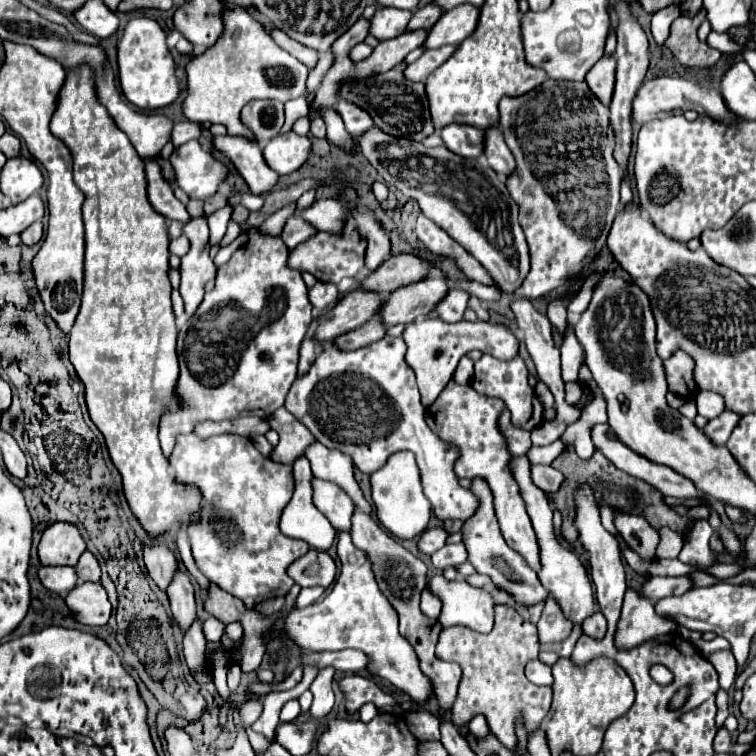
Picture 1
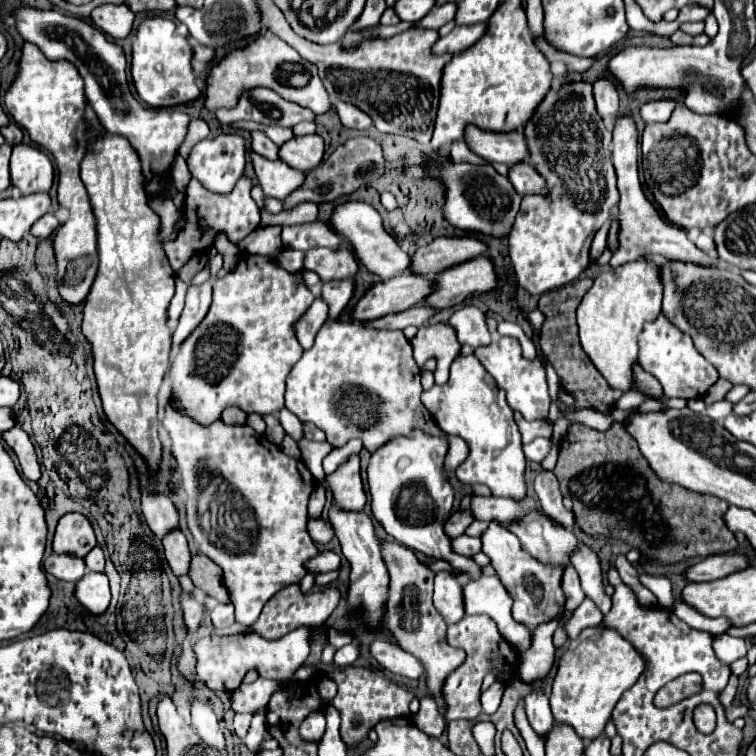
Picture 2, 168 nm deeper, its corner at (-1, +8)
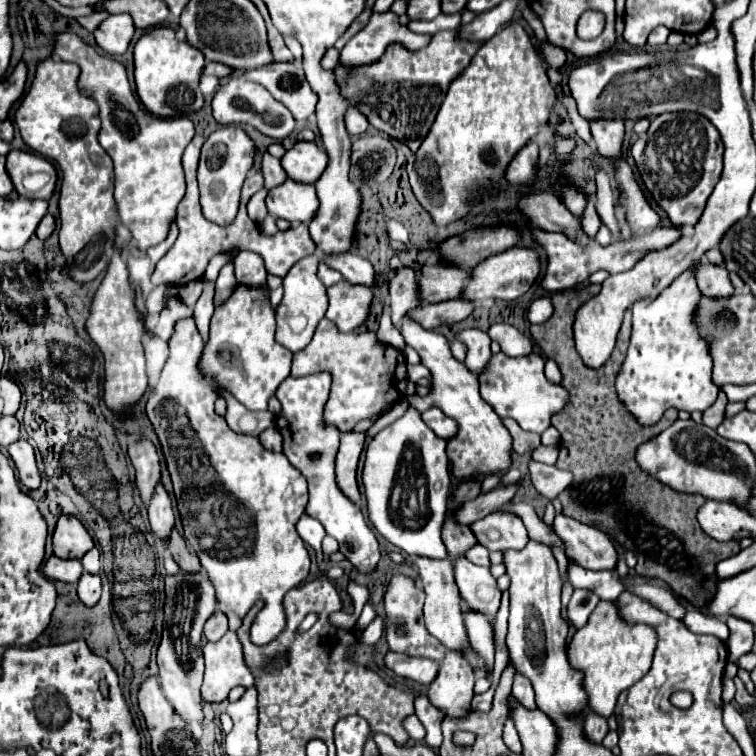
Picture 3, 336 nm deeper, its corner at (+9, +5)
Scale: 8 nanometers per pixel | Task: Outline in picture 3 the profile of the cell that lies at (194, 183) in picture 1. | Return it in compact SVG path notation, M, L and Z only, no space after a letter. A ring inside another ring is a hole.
M222 127L206 139L206 143L202 145L198 173L196 173L200 185L200 205L206 219L218 225L232 223L232 217L236 215L238 201L240 201L240 187L246 179L246 173L252 167L252 161L254 161L254 143L240 127ZM220 143L226 145L226 155L212 157L212 149Z

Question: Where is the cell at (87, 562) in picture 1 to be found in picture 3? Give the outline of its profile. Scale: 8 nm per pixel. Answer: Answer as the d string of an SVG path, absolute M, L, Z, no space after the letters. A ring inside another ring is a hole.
M90 549L84 557L82 557L82 567L88 571L88 573L98 573L98 549Z

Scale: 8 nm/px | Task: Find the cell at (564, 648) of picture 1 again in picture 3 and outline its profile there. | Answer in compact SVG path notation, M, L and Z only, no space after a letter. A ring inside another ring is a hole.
M574 589L572 599L568 603L568 621L570 621L570 625L574 625L576 629L584 627L590 613L598 605L598 601L600 599L594 593L588 593L586 589Z

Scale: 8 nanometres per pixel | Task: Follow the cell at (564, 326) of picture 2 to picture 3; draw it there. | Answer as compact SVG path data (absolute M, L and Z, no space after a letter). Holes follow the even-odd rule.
M586 285L582 289L554 293L550 297L554 307L552 317L542 325L530 327L532 341L540 347L540 353L546 359L562 361L562 387L570 393L568 405L560 411L560 417L552 417L552 425L560 431L560 457L556 467L574 475L572 485L558 495L562 513L580 523L602 529L610 539L636 555L640 563L638 575L662 579L676 595L688 599L704 613L704 601L712 597L712 589L716 589L718 581L714 573L716 561L738 553L740 545L738 541L714 541L700 529L696 513L704 505L704 497L676 493L666 485L660 485L656 479L644 475L634 461L634 449L640 441L652 439L660 429L672 425L672 421L678 419L678 411L668 409L660 423L644 427L618 399L614 383L630 341L630 311L624 315L620 337L612 353L614 357L600 369L588 369L580 361L572 341L572 317L580 303L594 297L598 291L600 285Z

